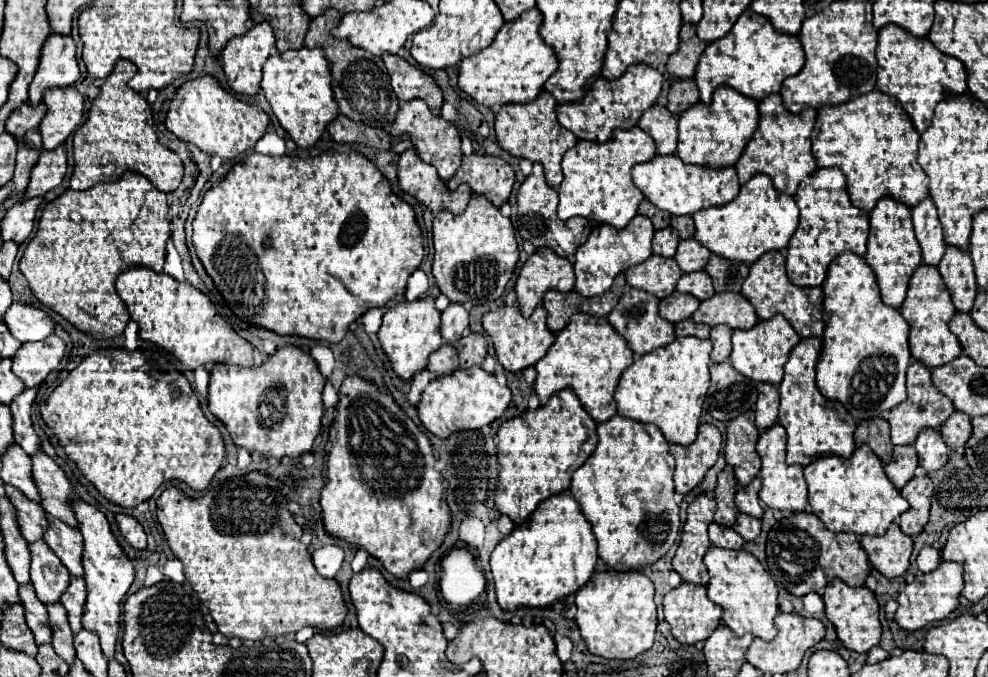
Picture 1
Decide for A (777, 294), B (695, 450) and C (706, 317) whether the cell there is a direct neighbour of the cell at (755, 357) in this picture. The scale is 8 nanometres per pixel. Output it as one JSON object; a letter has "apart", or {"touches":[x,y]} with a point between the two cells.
{"A":{"touches":[787,321]},"B":"apart","C":{"touches":[746,329]}}

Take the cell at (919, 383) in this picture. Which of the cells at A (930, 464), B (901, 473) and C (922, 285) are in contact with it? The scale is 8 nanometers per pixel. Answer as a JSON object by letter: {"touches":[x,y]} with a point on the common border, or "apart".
{"A":{"touches":[922,432]},"B":{"touches":[904,445]},"C":{"touches":[921,364]}}

